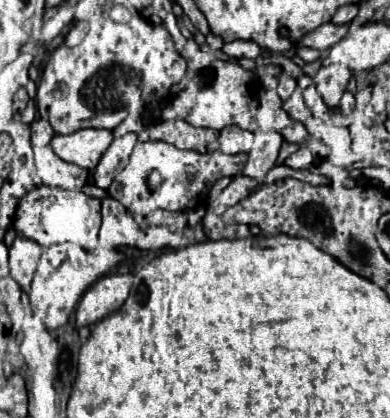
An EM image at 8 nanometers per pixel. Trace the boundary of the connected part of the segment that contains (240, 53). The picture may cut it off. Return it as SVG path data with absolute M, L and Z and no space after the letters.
M247 40L227 42L221 50L231 58L249 58L249 60L257 60L263 52L255 42L247 42Z

